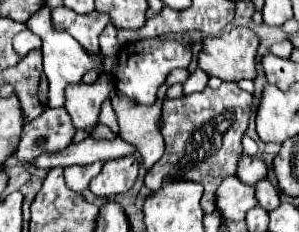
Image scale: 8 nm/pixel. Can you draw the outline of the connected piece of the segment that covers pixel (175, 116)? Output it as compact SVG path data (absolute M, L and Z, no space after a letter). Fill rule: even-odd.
M222 82L220 88L204 88L202 92L188 94L176 100L166 98L162 104L166 142L164 156L146 174L146 188L156 192L166 178L192 180L204 186L202 208L206 214L216 210L216 188L226 176L236 174L238 160L242 156L242 136L248 128L252 112L252 94L238 88L234 82Z

